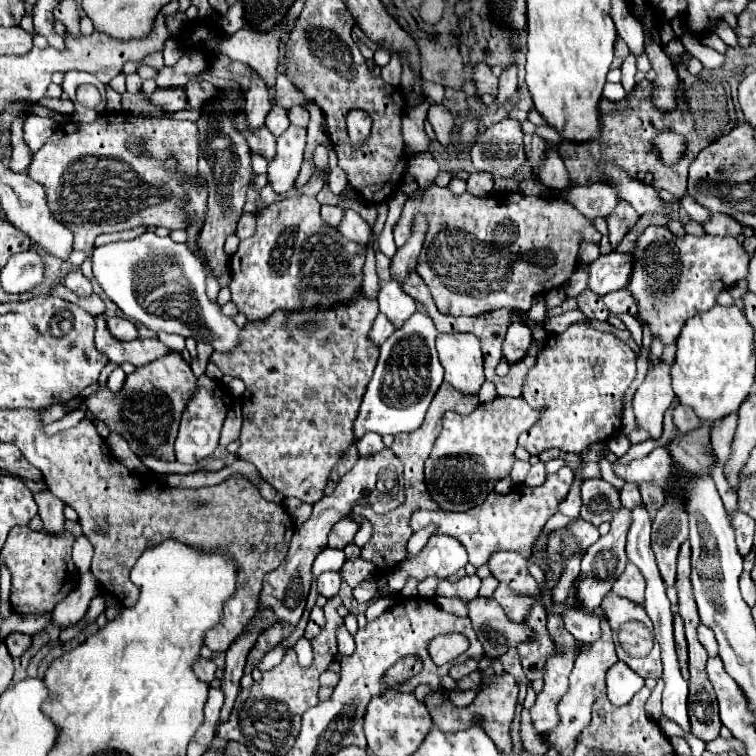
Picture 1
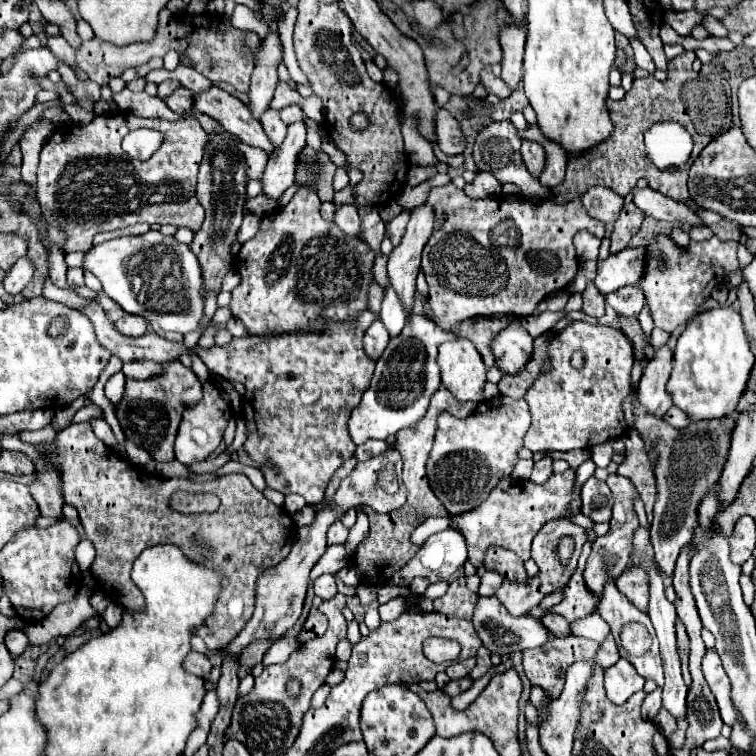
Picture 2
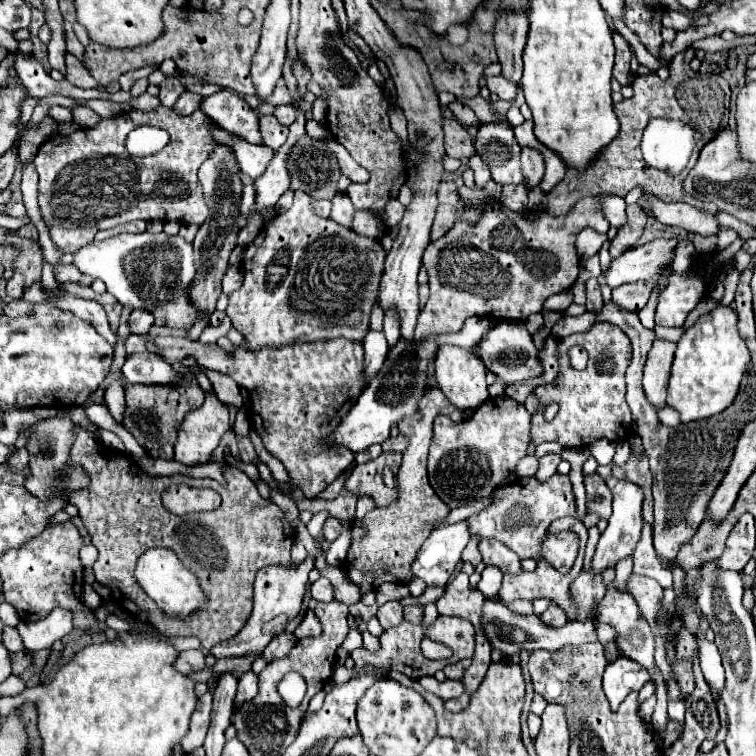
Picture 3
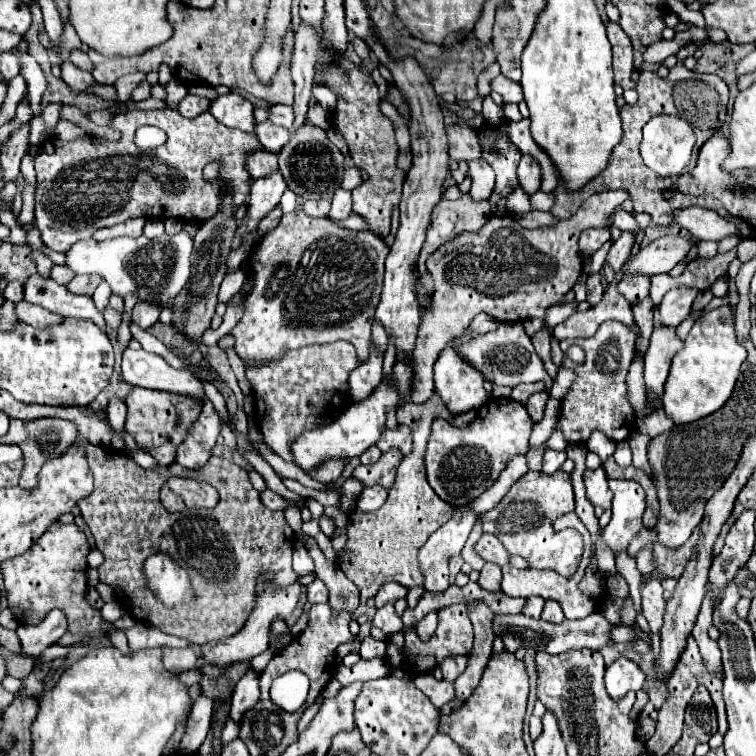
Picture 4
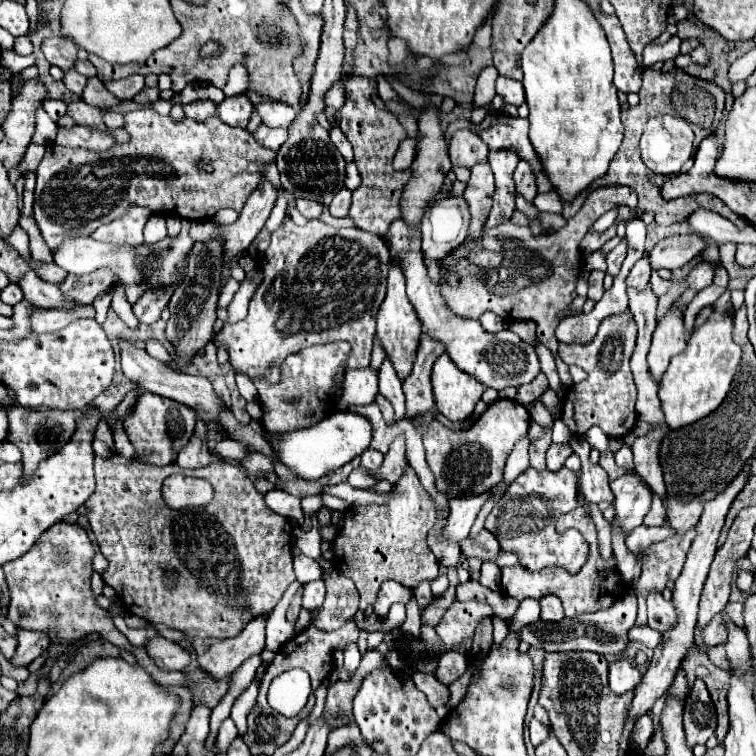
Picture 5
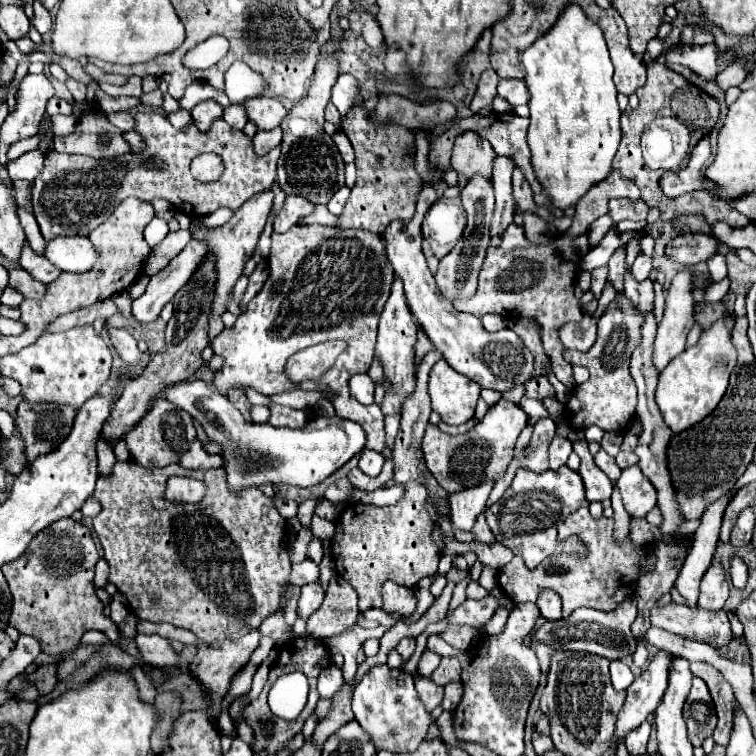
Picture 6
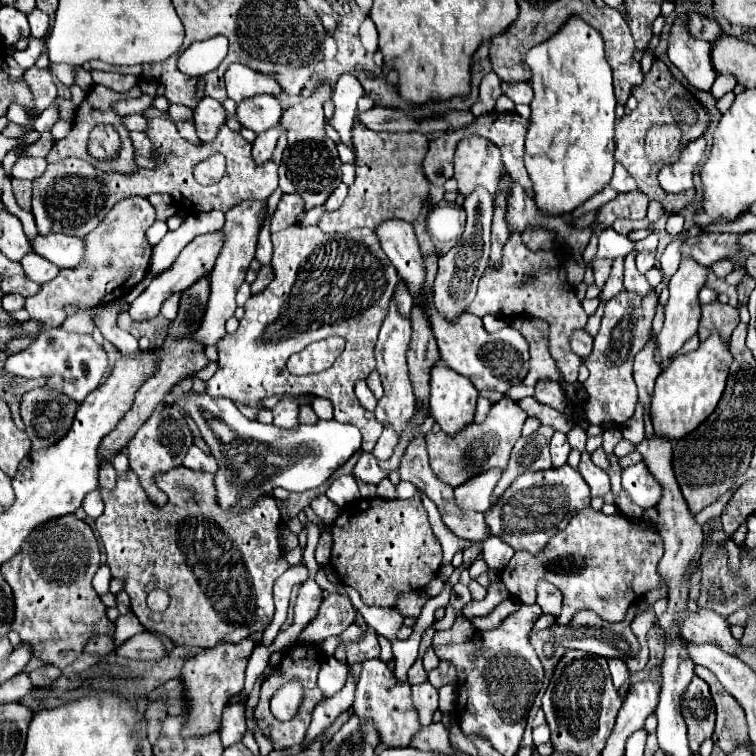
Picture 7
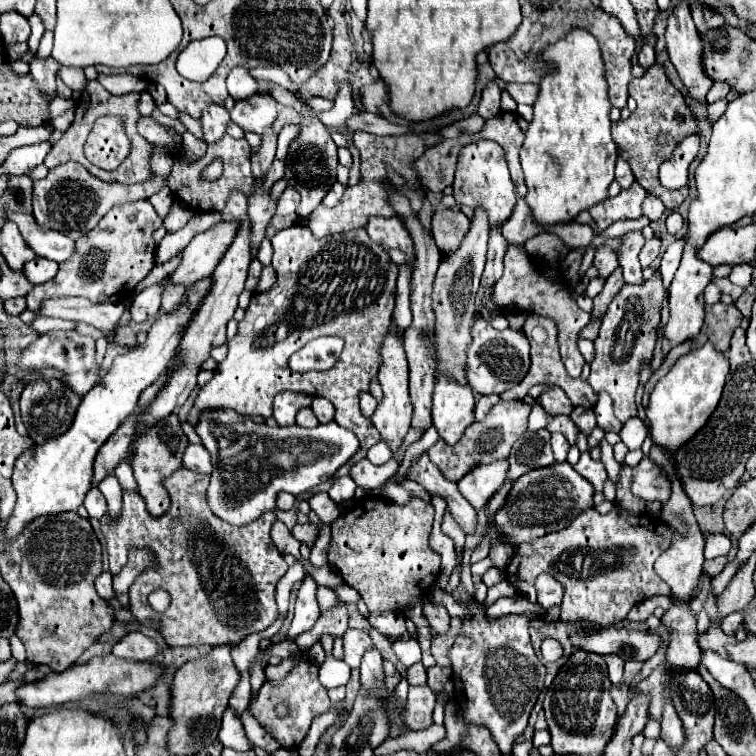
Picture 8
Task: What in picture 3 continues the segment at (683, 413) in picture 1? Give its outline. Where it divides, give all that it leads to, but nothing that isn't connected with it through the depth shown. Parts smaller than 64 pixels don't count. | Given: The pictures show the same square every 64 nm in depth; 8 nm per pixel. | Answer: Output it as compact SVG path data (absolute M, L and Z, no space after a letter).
M662 408L662 410L658 410L658 422L662 426L678 426L680 418L672 408Z

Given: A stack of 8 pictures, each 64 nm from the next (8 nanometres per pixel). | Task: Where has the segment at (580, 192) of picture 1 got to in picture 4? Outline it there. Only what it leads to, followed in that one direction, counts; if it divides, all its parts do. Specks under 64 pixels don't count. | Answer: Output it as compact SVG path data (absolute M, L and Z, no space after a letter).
M620 206L616 208L614 226L618 226L620 230L626 230L626 232L632 232L632 234L634 234L636 242L634 242L634 248L632 248L632 252L630 252L630 256L634 258L634 256L638 254L638 250L640 250L640 242L642 242L642 238L644 238L644 230L640 230L638 222L636 222L636 220L634 220L634 218L632 218L628 212L624 212Z

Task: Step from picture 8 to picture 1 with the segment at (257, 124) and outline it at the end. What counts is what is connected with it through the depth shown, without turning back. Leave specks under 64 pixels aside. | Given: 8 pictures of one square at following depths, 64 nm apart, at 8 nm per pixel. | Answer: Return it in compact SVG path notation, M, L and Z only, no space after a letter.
M292 106L288 108L288 120L296 126L308 126L308 110L302 106Z

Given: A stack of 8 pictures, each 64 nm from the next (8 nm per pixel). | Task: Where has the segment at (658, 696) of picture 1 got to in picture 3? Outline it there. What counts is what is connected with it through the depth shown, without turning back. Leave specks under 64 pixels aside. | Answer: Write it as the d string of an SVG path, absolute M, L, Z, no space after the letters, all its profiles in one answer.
M653 695L640 705L639 715L642 719L644 719L644 721L651 720L651 716L655 710L656 703L656 695Z

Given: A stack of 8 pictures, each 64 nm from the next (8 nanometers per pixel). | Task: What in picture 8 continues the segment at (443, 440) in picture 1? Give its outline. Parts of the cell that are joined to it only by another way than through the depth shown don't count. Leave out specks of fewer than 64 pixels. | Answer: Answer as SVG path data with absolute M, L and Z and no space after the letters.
M500 400L482 422L474 422L466 428L466 432L462 434L462 438L454 444L448 446L444 444L444 440L438 440L430 450L428 456L430 460L444 472L444 476L448 476L450 480L460 480L474 464L478 462L492 462L492 460L504 460L510 454L512 444L526 432L528 426L528 414L530 414L530 406L522 400Z

